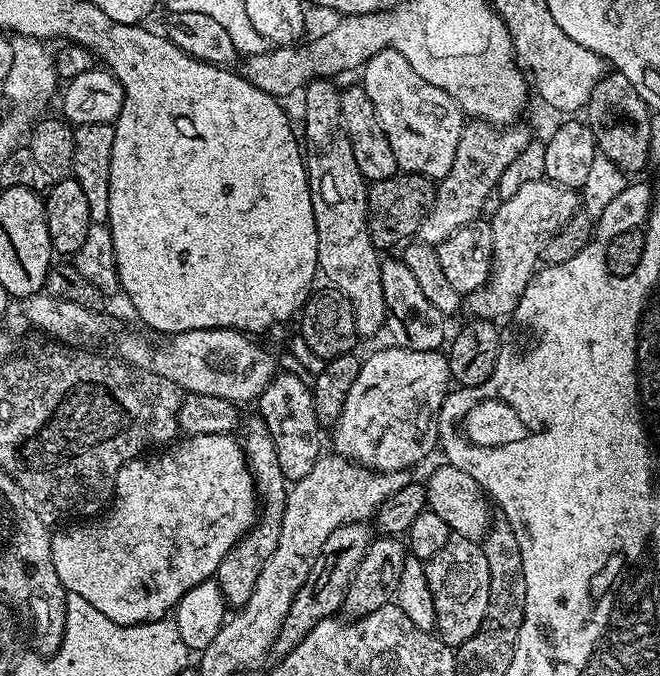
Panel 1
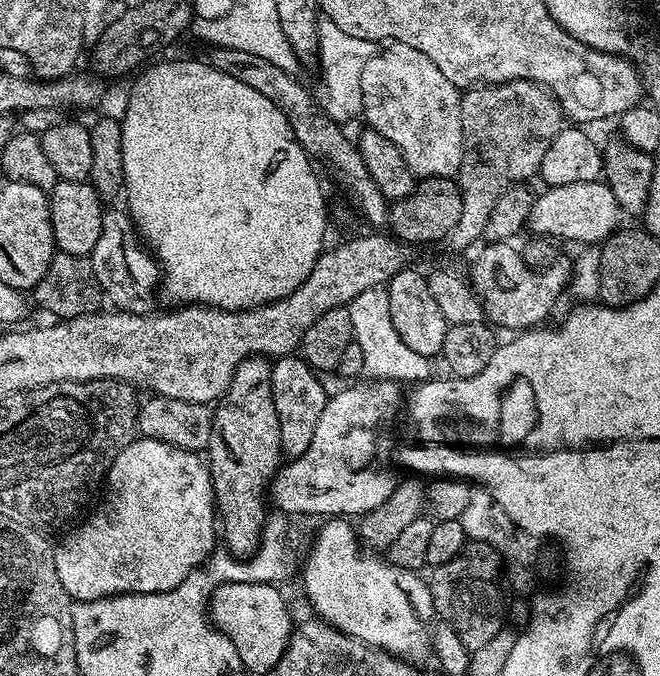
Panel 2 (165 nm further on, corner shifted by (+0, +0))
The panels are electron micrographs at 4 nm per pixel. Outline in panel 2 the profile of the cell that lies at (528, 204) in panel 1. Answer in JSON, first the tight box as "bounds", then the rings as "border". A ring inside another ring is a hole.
{"bounds":[527,180,622,246],"border":[[[600,180],[590,182],[574,182],[570,186],[557,188],[545,187],[544,193],[537,195],[532,201],[532,209],[528,214],[527,227],[538,236],[555,238],[557,241],[577,240],[580,246],[599,245],[617,231],[616,219],[622,213],[618,202],[614,202],[614,194],[607,184]]]}

